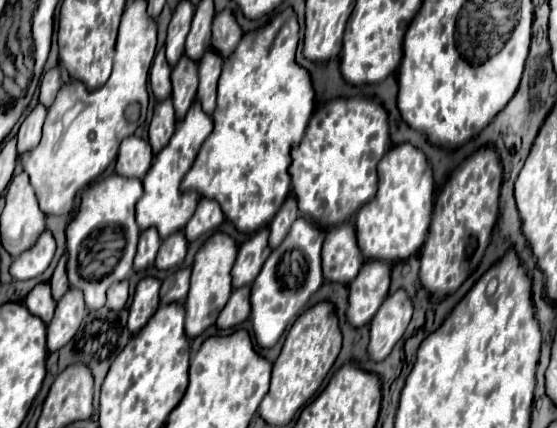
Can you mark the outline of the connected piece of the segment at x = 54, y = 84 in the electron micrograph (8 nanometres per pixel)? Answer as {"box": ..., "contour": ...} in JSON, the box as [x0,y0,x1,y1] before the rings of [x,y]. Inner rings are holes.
{"box":[40,68,62,108],"contour":[[[52,68],[52,70],[46,70],[42,74],[42,80],[40,80],[40,102],[48,108],[52,102],[54,102],[54,96],[56,92],[60,90],[62,86],[62,78],[60,78],[60,68]]]}

